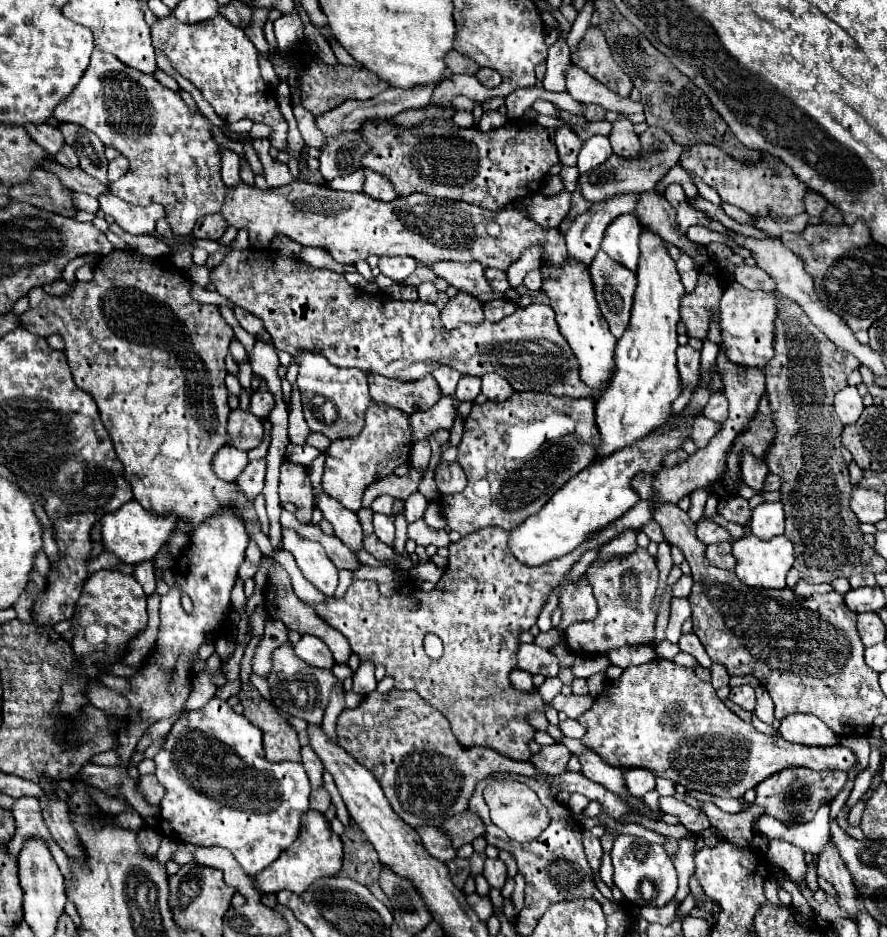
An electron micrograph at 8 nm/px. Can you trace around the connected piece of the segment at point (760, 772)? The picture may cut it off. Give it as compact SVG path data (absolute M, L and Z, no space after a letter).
M654 659L650 663L624 669L620 679L606 683L604 691L596 697L594 705L578 717L578 723L586 727L586 735L580 741L586 747L590 747L596 755L600 755L602 761L612 763L612 767L654 771L656 777L670 779L676 785L680 783L688 791L704 791L716 797L740 799L762 779L786 767L806 767L814 771L850 771L856 763L854 753L842 745L806 747L786 743L782 737L770 739L768 735L760 735L750 723L744 723L718 699L710 683L700 681L692 669L680 667L674 661L666 659Z

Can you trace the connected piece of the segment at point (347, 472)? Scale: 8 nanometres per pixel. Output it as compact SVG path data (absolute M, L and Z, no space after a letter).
M370 401L366 409L366 423L360 435L336 439L326 449L322 489L326 491L326 495L338 499L346 509L358 511L364 489L376 479L390 475L396 467L408 463L412 445L414 445L414 439L410 431L408 413Z

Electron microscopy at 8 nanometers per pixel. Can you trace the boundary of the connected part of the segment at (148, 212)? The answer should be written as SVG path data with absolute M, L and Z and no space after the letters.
M102 195L100 209L114 217L114 221L132 235L150 235L156 229L156 221L164 217L164 209L158 203L152 203L148 207L130 205L114 195Z

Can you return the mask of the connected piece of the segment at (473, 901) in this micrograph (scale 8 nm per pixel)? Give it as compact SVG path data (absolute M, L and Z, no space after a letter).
M476 892L472 894L466 895L466 901L476 913L478 913L478 917L480 917L480 921L488 921L490 919L490 915L494 913L494 909L492 909L492 903L490 903L490 897L488 895L482 897L478 895Z

